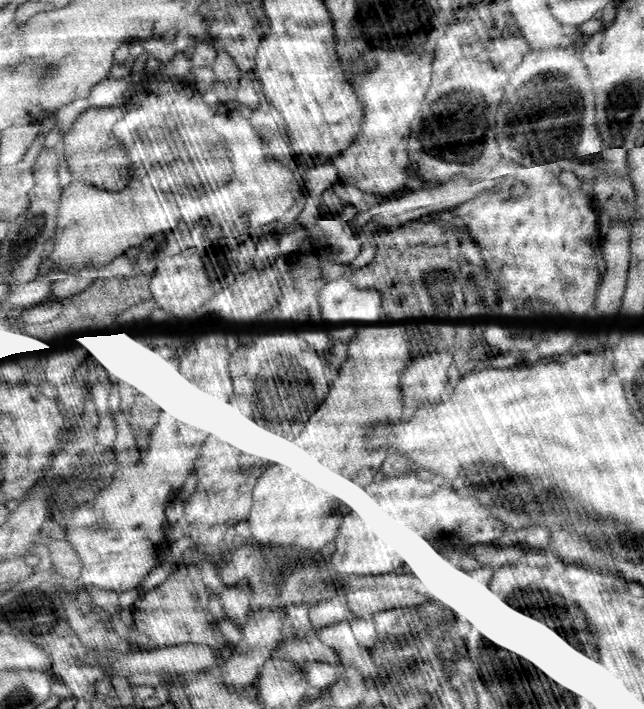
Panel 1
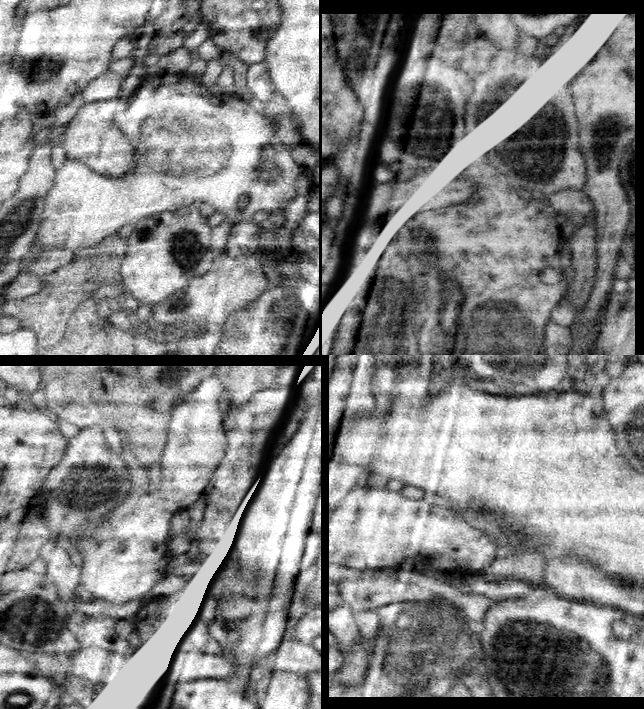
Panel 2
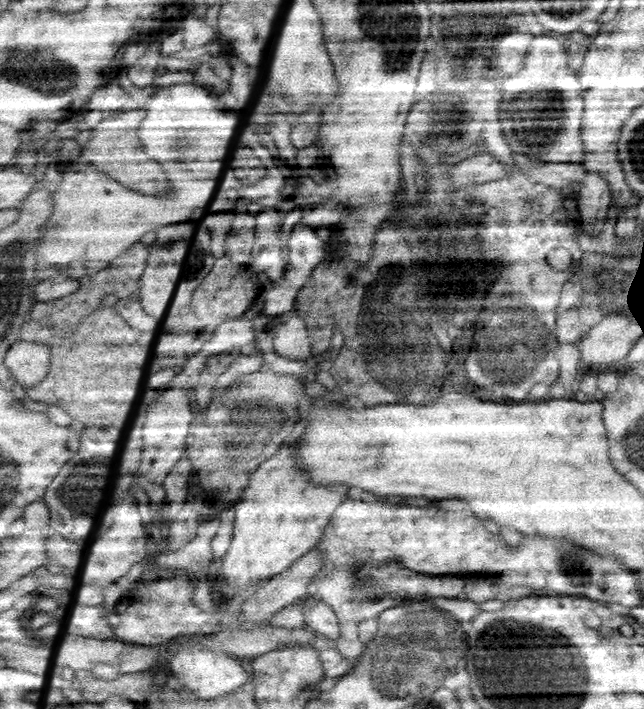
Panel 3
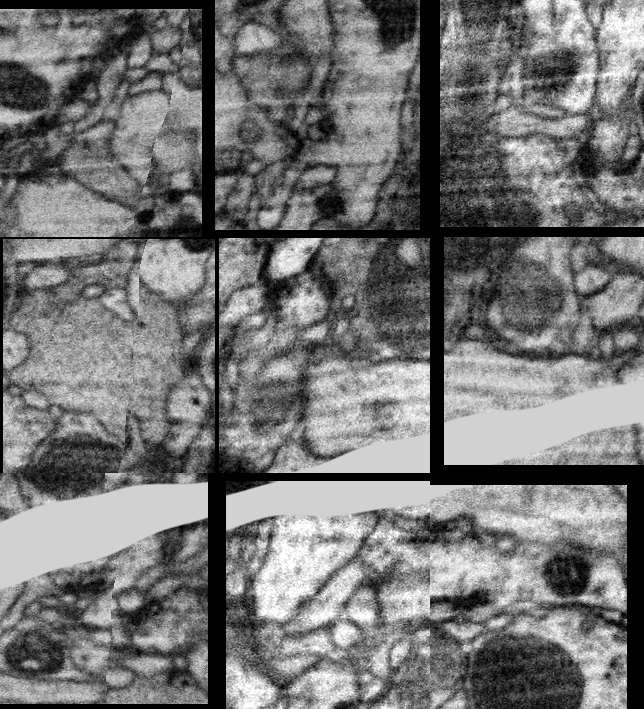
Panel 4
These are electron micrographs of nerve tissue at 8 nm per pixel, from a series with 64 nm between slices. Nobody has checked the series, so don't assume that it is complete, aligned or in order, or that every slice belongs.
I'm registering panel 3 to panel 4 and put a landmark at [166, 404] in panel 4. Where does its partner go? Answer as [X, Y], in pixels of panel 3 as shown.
[147, 430]

